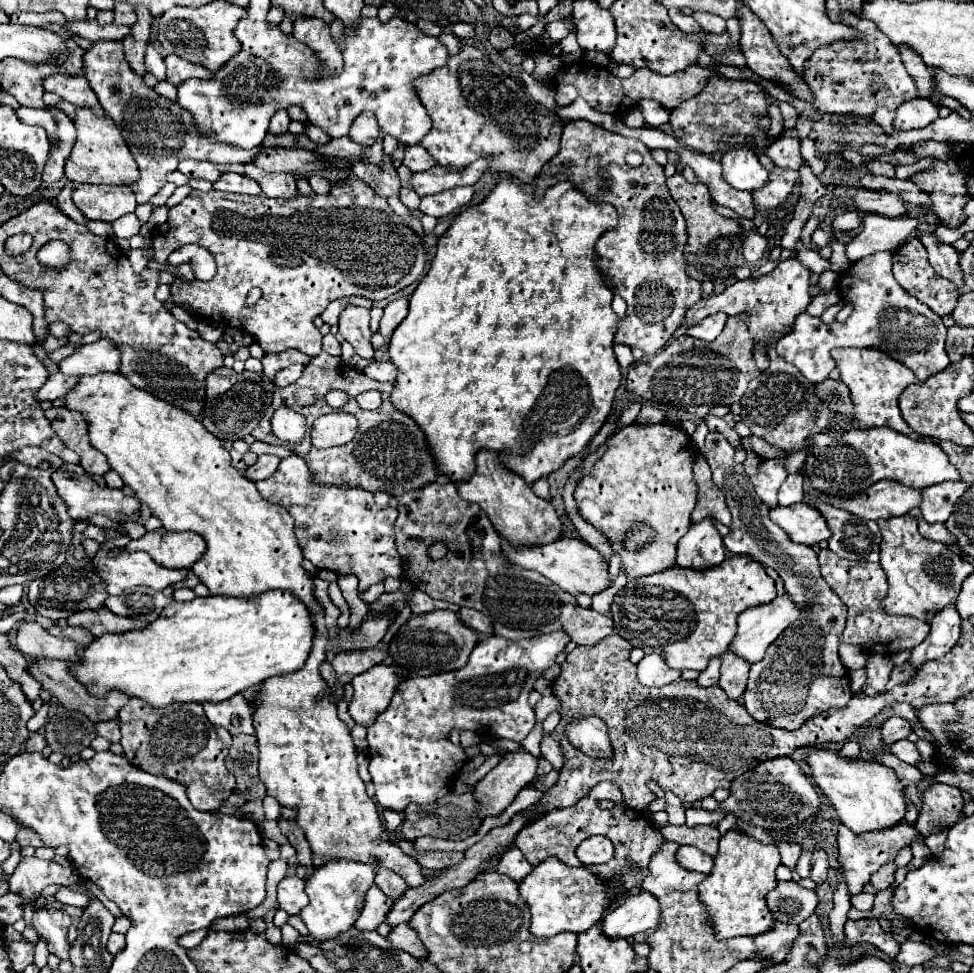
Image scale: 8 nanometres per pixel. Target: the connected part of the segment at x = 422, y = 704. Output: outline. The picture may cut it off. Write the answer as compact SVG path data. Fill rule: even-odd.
M550 632L528 640L506 640L500 636L488 636L486 640L478 642L470 654L470 660L464 668L434 676L418 676L404 680L390 706L376 716L376 720L368 726L368 752L370 752L370 774L376 786L376 802L380 808L390 808L396 812L404 812L410 802L418 804L432 804L434 800L446 796L448 782L456 770L468 760L464 748L452 744L448 734L452 730L472 730L483 734L491 730L491 737L506 738L514 742L522 742L528 732L534 728L536 718L534 710L528 704L528 694L534 690L536 678L544 674L556 660L556 656L566 648L570 636L566 632Z

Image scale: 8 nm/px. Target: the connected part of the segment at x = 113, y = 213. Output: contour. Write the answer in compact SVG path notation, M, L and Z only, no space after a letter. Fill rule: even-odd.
M80 184L72 192L72 202L88 220L102 222L114 222L136 208L134 194L128 186Z

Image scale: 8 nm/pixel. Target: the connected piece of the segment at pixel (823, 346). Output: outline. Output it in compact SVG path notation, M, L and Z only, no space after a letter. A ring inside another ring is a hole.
M876 252L854 262L838 276L838 292L852 304L854 312L846 322L824 324L820 318L812 318L806 312L796 318L796 326L790 334L778 340L778 354L794 364L812 384L820 384L834 370L830 356L832 348L876 348L908 366L914 376L924 382L936 372L944 370L950 360L944 350L946 326L942 318L934 314L918 298L910 296L892 276L892 254Z

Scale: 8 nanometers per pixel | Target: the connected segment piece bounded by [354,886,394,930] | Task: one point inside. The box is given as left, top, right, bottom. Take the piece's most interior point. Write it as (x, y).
(377, 903)

